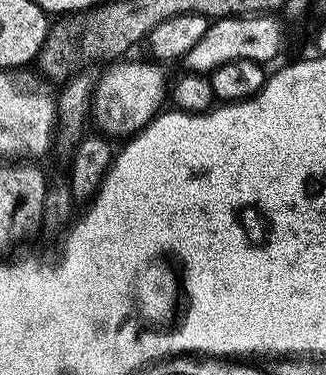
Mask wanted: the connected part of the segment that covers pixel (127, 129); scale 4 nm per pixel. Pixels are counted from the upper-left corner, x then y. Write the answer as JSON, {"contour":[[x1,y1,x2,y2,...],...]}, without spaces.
{"contour":[[122,60,117,64,111,65,110,70,103,78,99,77,96,82,96,89,92,99,92,118,98,121,98,126,103,135,111,139,122,138,129,139,149,126,159,114,163,113,165,102,168,102,168,91,171,89,171,79,166,79,166,74,161,65,153,64,149,66,146,62,130,62,131,60]]}

